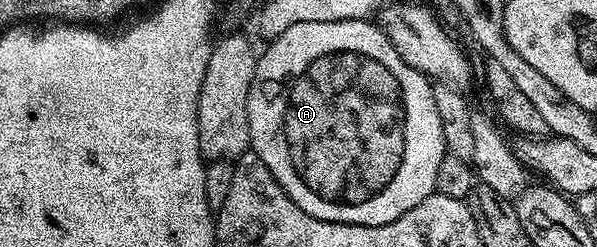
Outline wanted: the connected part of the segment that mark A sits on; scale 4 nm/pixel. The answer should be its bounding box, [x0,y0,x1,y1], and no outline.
[248,18,445,226]

